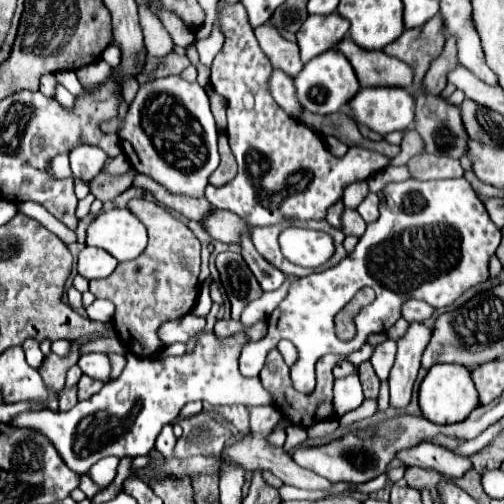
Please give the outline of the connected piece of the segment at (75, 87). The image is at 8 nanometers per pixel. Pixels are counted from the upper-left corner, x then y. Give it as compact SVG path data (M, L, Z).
M56 71L54 77L58 79L60 85L64 85L74 95L80 95L84 91L84 87L80 85L80 81L78 81L78 77L76 77L74 71Z

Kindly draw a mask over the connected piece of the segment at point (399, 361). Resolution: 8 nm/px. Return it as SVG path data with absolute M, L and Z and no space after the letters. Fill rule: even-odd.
M410 323L408 331L402 339L398 339L398 353L394 367L390 371L388 383L390 383L390 405L396 409L402 409L410 403L412 387L420 369L420 357L430 341L432 329L428 329L424 323Z

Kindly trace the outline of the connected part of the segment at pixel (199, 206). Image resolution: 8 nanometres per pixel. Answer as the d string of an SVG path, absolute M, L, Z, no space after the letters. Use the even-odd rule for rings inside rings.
M136 175L134 179L134 187L140 187L144 191L150 191L154 195L156 201L160 201L166 207L172 207L176 211L180 211L182 215L186 215L188 219L200 221L200 217L208 215L214 207L206 197L182 197L182 195L168 195L168 191L164 191L164 187L158 187L158 183L152 183L152 179L148 179L146 175Z

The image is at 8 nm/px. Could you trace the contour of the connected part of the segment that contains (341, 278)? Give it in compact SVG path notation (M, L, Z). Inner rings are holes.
M406 179L388 183L380 191L380 217L368 223L356 249L336 267L292 281L288 295L268 317L266 337L244 347L240 373L244 377L258 377L268 351L274 349L278 341L288 339L300 353L290 369L292 385L304 395L312 393L316 385L316 361L326 353L352 353L366 343L368 335L388 331L388 327L400 319L400 307L406 299L422 299L438 309L454 303L468 287L486 281L490 277L488 259L496 253L500 237L500 229L492 223L484 203L466 179ZM362 287L372 287L376 299L354 317L354 339L342 341L336 337L334 317Z

